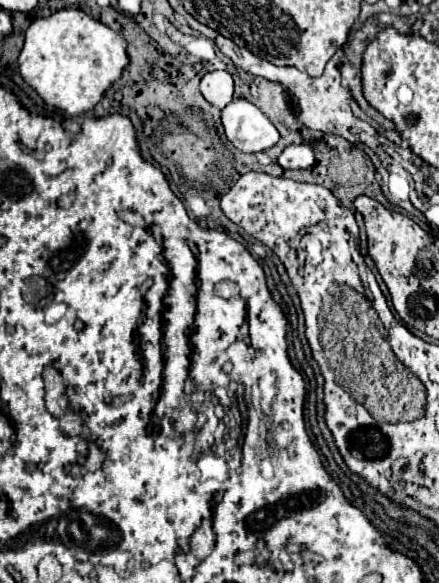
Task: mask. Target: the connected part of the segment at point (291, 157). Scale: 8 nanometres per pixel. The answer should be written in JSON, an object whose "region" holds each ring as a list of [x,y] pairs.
{"region":[[[292,144],[282,150],[278,164],[282,168],[292,168],[292,170],[310,168],[314,164],[314,152],[308,144]]]}

